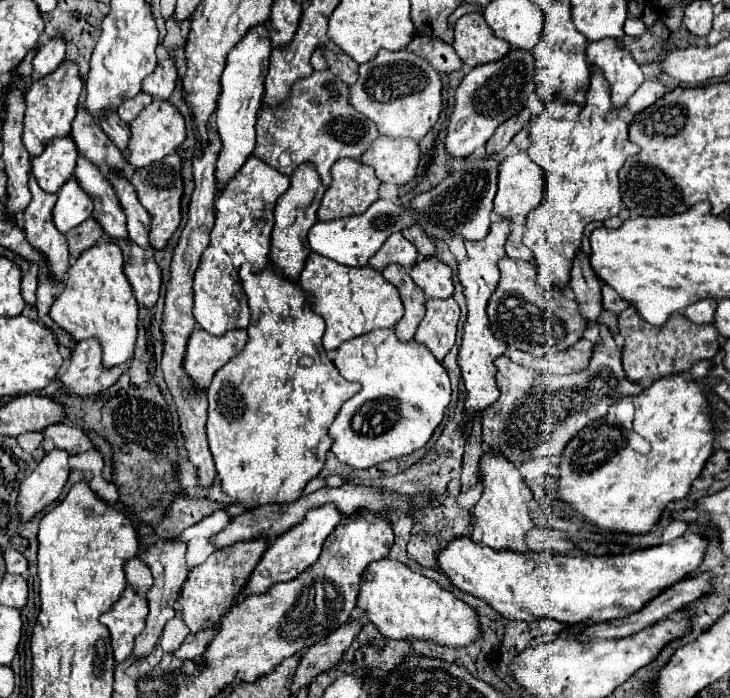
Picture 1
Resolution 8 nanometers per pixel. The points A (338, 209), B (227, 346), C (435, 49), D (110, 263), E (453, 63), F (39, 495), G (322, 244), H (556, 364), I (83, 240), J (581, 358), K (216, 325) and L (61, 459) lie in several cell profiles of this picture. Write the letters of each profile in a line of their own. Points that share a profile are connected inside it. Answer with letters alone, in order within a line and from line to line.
A
B
C E
D
F L
G
H J
I
K

